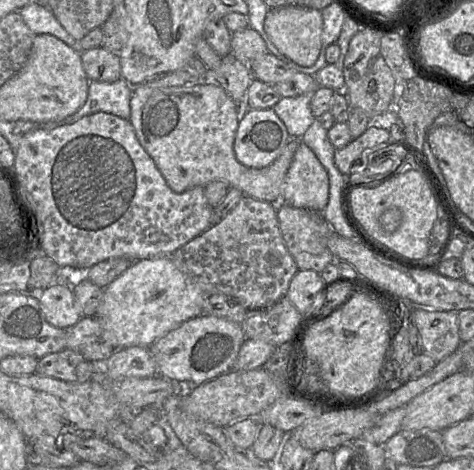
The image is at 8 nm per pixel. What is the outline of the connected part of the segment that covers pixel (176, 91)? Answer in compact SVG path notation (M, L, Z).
M197 81L195 84L158 88L144 82L133 87L130 100L130 118L137 139L150 155L167 185L176 193L196 186L205 187L212 181L224 181L246 196L279 204L282 200L283 182L291 165L300 139L289 139L278 158L264 168L251 168L240 163L234 154L234 140L240 121L239 106L215 81Z

